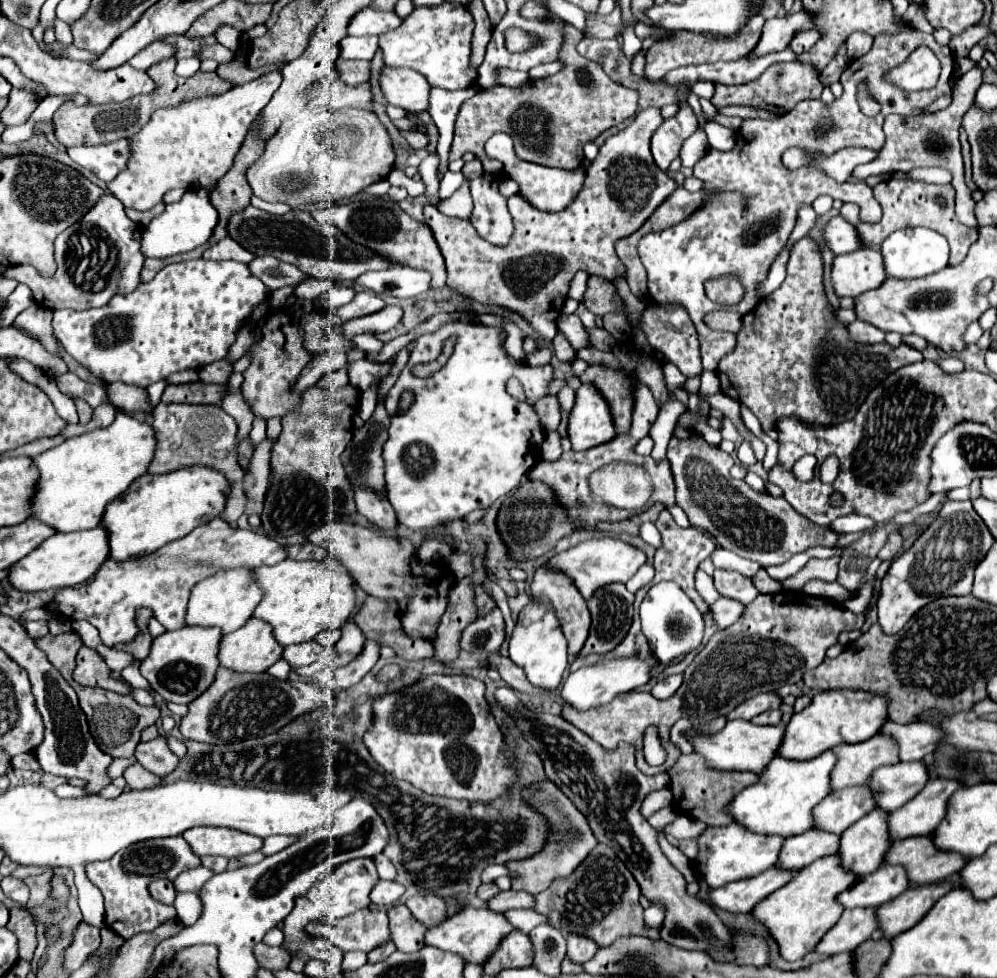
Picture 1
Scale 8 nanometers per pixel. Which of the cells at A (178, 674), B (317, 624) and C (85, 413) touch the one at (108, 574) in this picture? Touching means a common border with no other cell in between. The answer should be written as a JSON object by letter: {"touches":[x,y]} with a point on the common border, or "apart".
{"A":{"touches":[175,629]},"B":{"touches":[269,565]},"C":"apart"}

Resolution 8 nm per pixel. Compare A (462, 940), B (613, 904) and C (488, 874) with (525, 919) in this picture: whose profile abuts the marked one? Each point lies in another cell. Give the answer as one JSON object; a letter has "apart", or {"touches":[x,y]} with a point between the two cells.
{"A":{"touches":[508,920]},"B":{"touches":[541,914]},"C":"apart"}

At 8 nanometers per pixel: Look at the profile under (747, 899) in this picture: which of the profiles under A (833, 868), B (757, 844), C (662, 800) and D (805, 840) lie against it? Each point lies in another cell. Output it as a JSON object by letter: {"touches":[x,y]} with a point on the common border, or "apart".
{"A":{"touches":[772,892]},"B":{"touches":[742,880]},"C":"apart","D":{"touches":[783,870]}}

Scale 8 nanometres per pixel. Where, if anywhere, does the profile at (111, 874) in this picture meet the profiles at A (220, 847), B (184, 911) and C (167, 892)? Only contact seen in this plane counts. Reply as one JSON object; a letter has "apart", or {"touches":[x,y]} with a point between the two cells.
{"A":{"touches":[190,847]},"B":{"touches":[175,910]},"C":{"touches":[154,897]}}

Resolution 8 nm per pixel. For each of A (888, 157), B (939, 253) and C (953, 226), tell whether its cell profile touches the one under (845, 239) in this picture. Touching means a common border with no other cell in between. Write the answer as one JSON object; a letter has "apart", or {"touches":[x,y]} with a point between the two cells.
{"A":"apart","B":"apart","C":{"touches":[853,228]}}

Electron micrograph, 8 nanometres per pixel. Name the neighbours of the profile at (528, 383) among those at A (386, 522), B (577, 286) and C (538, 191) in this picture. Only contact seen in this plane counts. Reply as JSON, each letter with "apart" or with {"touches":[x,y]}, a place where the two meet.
{"A":{"touches":[392,507]},"B":"apart","C":"apart"}

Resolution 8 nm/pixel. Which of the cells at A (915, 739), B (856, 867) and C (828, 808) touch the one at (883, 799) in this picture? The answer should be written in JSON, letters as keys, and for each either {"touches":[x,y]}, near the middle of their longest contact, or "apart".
{"A":{"touches":[910,761]},"B":{"touches":[881,810]},"C":{"touches":[871,795]}}

